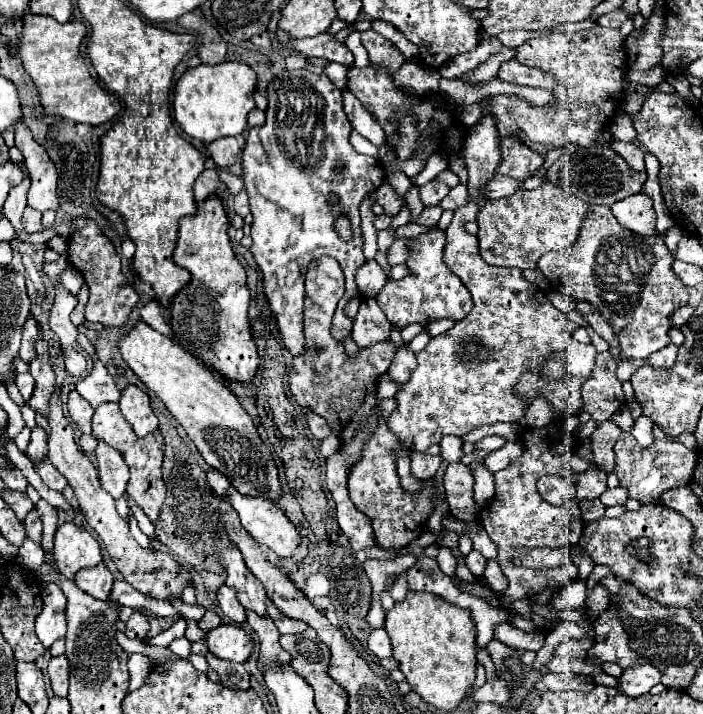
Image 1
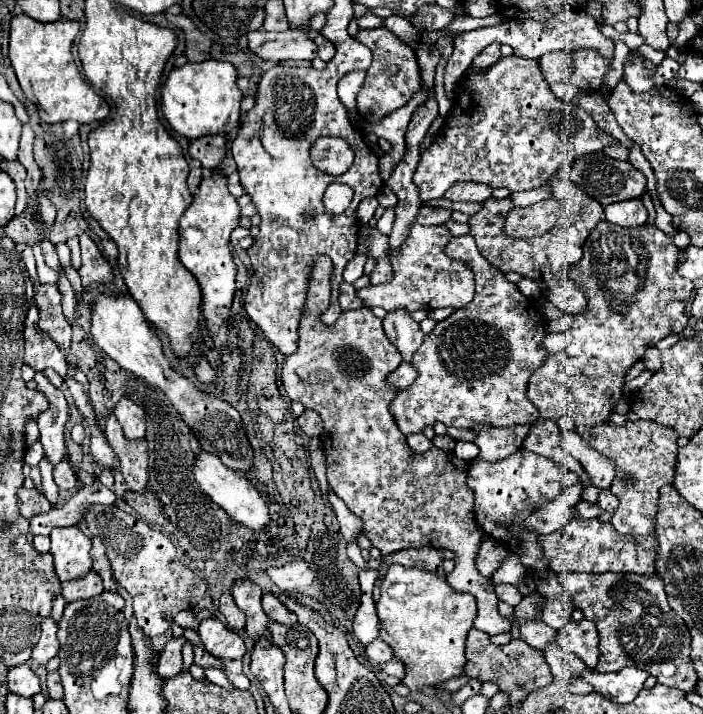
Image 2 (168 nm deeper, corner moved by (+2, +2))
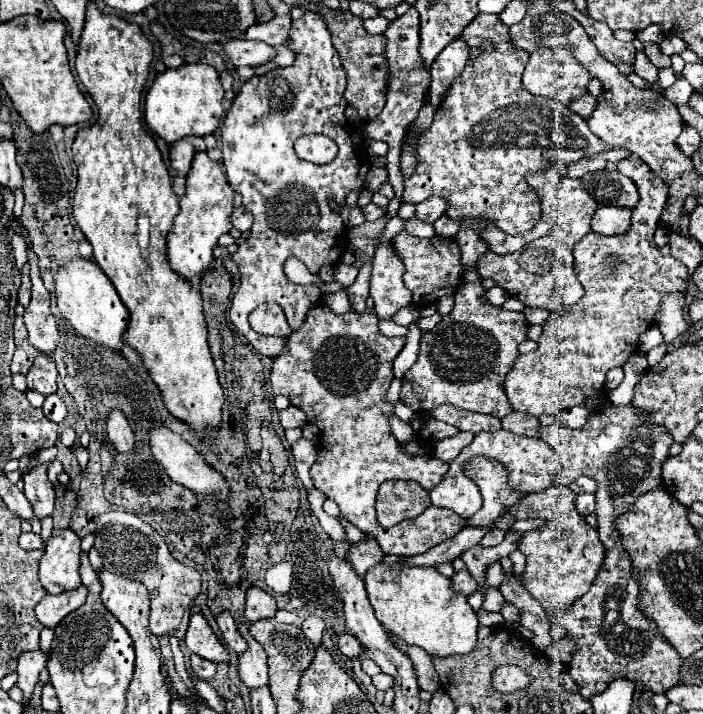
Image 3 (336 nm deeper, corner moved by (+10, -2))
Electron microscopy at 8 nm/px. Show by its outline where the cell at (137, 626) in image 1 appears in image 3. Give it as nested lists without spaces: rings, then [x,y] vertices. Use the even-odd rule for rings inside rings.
[[[107,511],[97,517],[95,525],[95,549],[103,559],[107,571],[115,571],[127,575],[139,583],[143,583],[151,597],[151,617],[149,631],[157,637],[169,635],[181,623],[185,609],[201,591],[201,573],[193,567],[179,563],[159,533],[139,519],[133,513],[125,511]]]

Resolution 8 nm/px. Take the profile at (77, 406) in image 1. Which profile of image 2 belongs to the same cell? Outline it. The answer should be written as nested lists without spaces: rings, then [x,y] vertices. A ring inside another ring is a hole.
[[[31,307],[25,319],[25,365],[33,369],[47,369],[53,367],[61,377],[65,377],[65,357],[53,345],[51,337],[41,333],[37,327],[37,309]]]

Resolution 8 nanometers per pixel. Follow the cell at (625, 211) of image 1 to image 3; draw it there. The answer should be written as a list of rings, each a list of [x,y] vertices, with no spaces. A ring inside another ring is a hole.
[[[599,207],[593,215],[591,229],[601,235],[621,235],[631,227],[631,211],[625,207]]]

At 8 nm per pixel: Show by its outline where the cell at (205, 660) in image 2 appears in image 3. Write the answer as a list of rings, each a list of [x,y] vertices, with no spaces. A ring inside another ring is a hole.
[[[191,655],[191,667],[193,667],[193,673],[199,677],[199,679],[211,679],[215,675],[215,663],[213,661],[207,661],[199,655]]]

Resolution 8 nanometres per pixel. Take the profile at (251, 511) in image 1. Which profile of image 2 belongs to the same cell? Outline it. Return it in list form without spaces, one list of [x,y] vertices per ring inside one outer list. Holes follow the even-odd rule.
[[[199,449],[199,453],[195,455],[193,467],[191,467],[195,481],[199,483],[201,491],[205,495],[209,495],[231,519],[235,519],[237,523],[253,529],[253,531],[265,531],[269,525],[269,509],[265,499],[257,493],[257,489],[251,485],[251,481],[245,475],[237,475],[237,471],[229,469],[227,465],[221,463],[221,459],[213,453],[207,453],[203,449]]]

